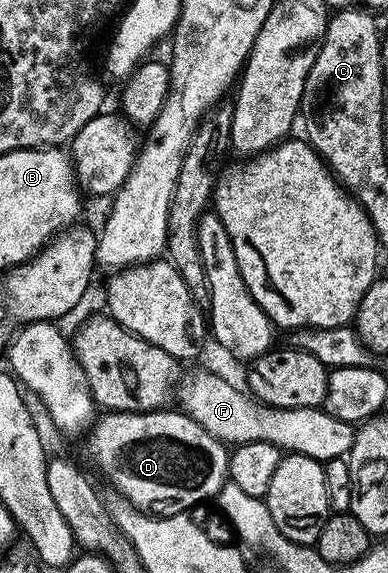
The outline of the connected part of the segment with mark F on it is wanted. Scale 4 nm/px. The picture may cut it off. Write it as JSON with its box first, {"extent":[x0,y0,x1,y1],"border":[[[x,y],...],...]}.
{"extent":[177,371,355,463],"border":[[[199,371],[178,386],[177,399],[181,401],[182,412],[227,445],[269,442],[280,450],[309,455],[324,463],[350,454],[355,441],[355,429],[350,422],[329,416],[322,408],[273,408],[259,404],[241,391],[215,373]]]}

